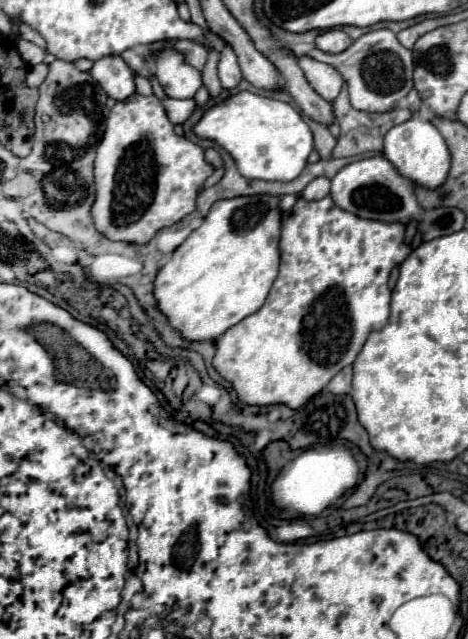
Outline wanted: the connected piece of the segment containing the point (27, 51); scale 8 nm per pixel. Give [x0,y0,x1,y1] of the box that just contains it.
[17,38,47,64]

